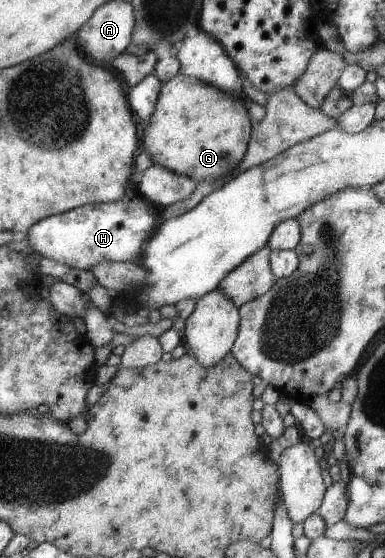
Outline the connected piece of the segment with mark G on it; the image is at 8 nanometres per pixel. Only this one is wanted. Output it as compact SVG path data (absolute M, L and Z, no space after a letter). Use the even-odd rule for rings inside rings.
M178 73L159 89L154 111L142 135L142 145L152 163L197 184L218 181L230 173L240 163L251 131L249 115L240 99L200 79Z

